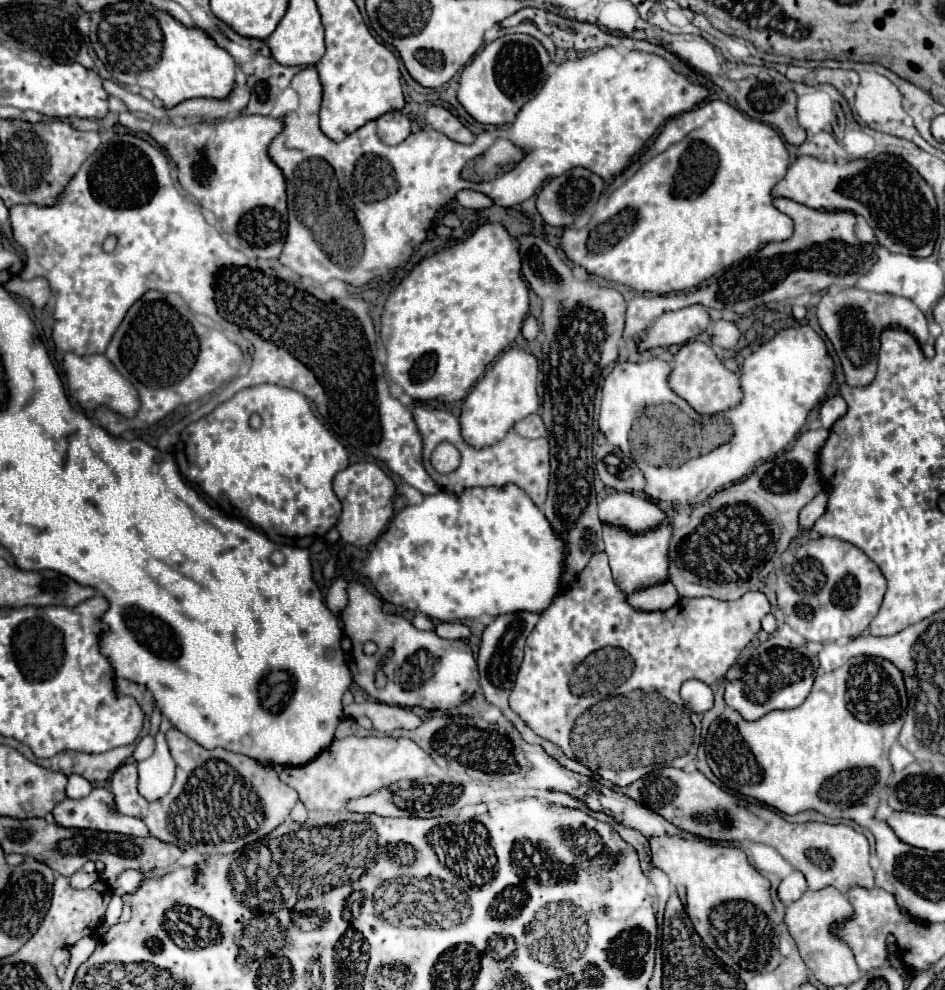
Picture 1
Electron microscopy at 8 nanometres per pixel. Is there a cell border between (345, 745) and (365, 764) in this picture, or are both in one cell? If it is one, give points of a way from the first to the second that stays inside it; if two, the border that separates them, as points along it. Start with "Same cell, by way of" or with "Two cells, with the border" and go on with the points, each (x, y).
Same cell, by way of (355, 766)

